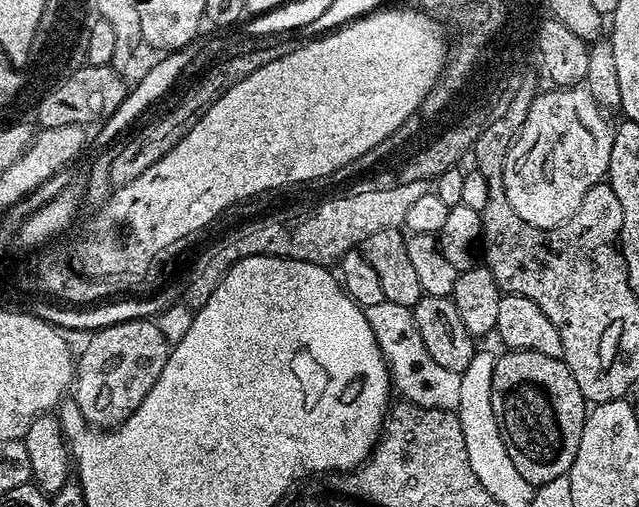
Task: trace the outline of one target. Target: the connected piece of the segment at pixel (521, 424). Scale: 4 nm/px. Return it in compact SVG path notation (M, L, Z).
M531 349L499 352L494 358L492 371L492 411L496 411L498 430L512 463L516 463L516 471L520 471L520 475L524 475L530 485L537 487L569 474L580 447L588 402L580 387L576 387L576 379L572 379L572 371L565 361Z

